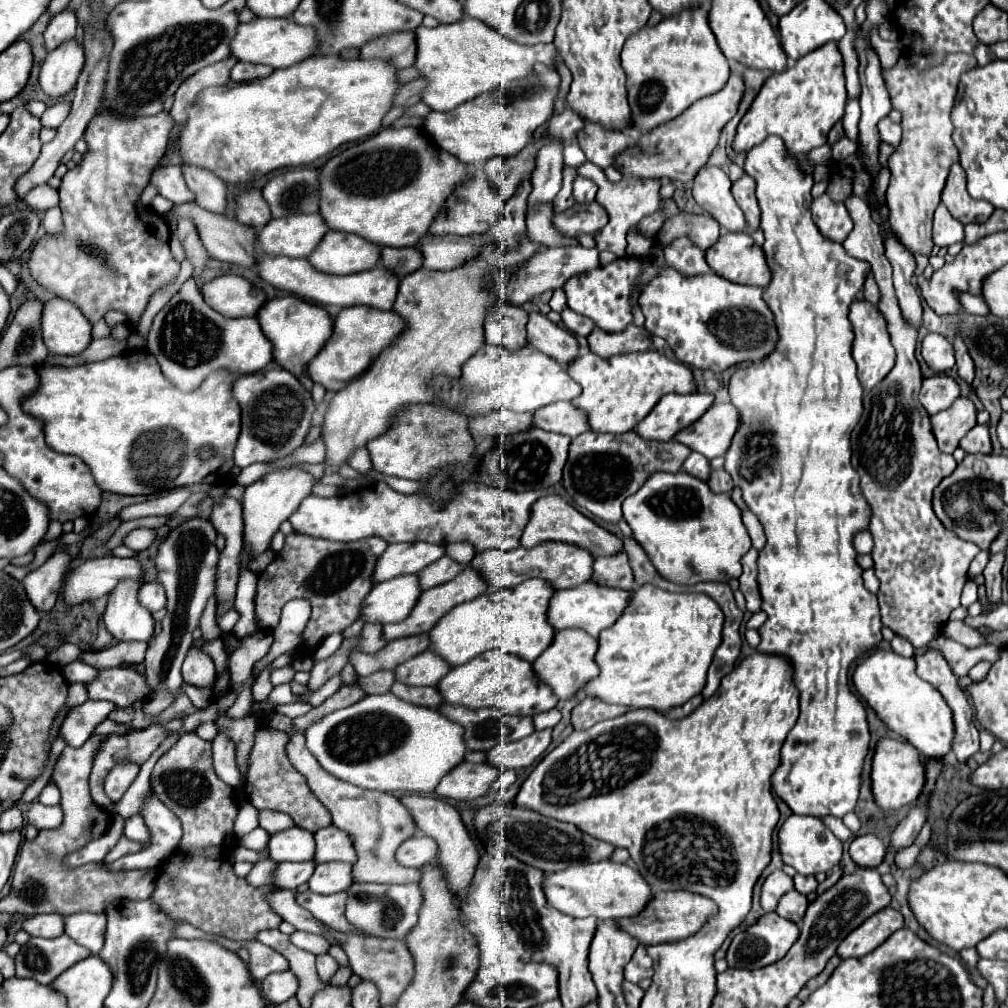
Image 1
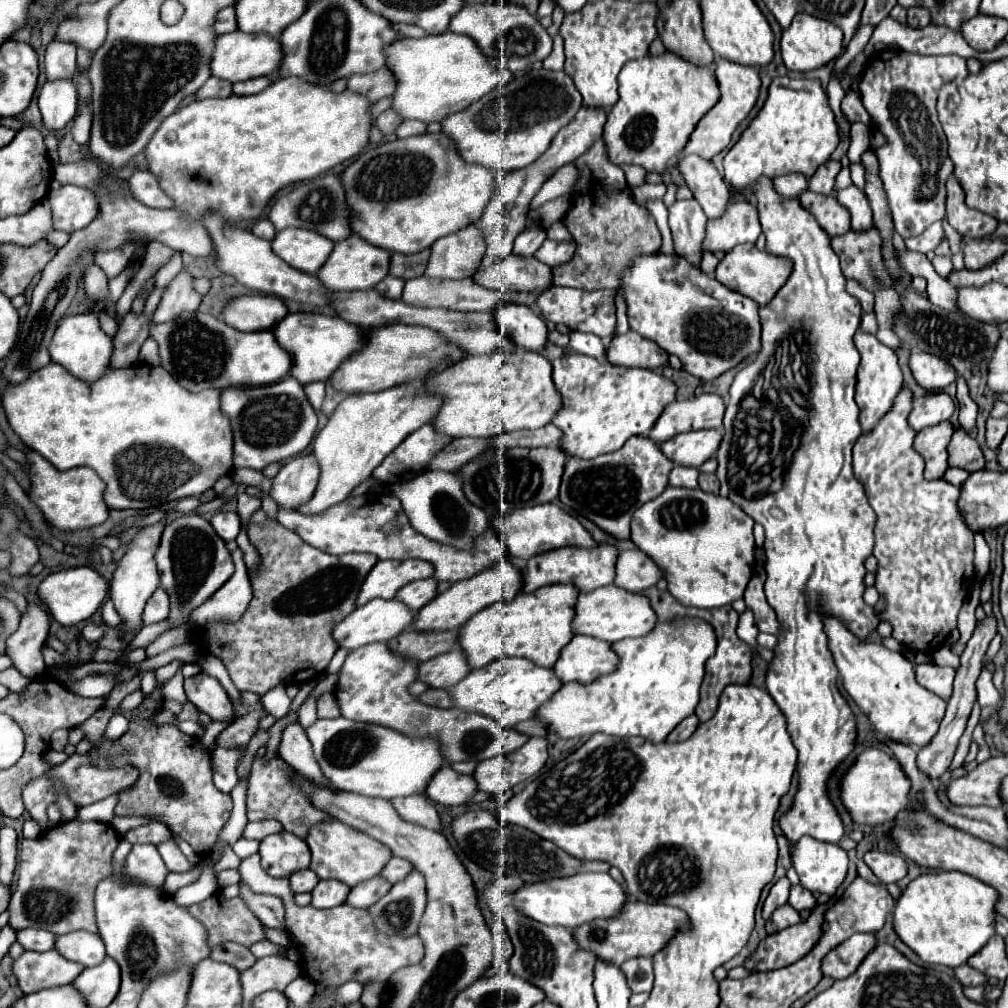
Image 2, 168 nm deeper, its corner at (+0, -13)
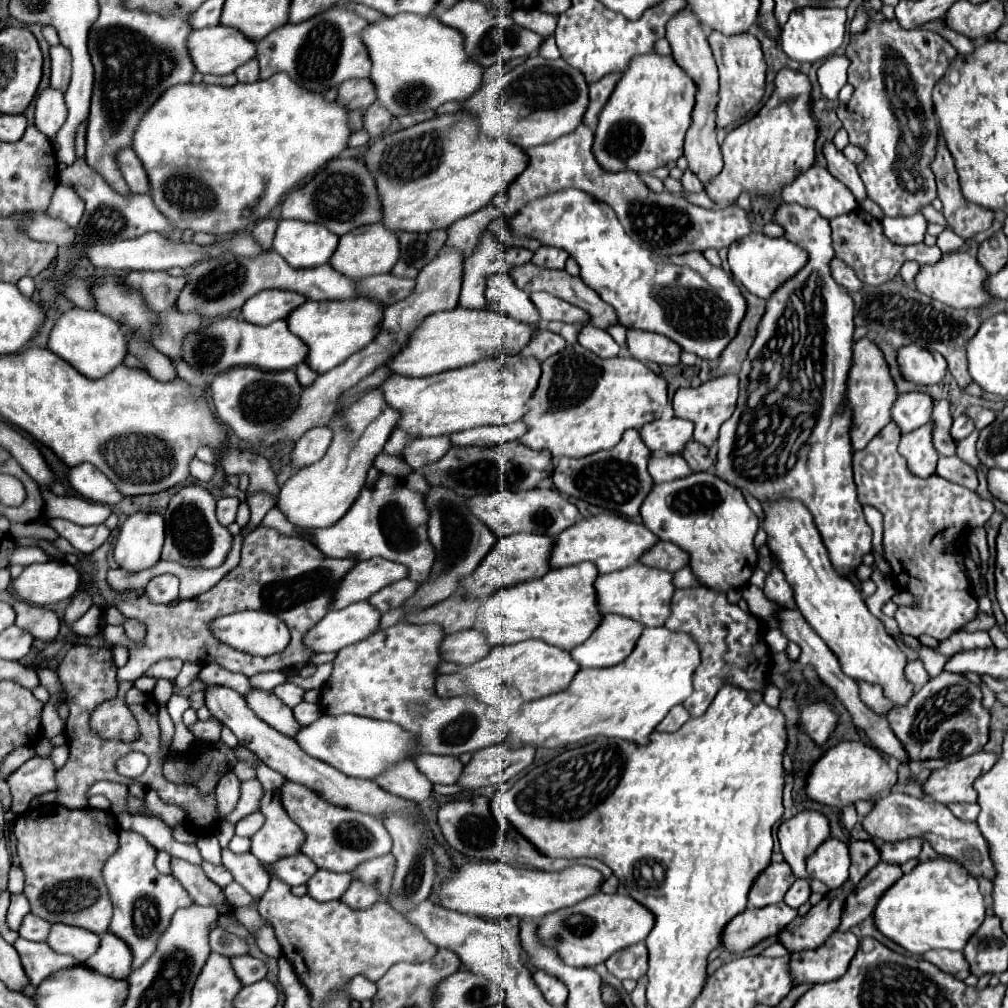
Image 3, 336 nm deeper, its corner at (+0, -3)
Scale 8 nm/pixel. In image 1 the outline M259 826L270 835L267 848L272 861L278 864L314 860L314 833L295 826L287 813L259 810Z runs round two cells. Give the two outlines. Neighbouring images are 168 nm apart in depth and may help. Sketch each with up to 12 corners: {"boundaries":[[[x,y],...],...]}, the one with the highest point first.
{"boundaries":[[[259,810],[259,826],[275,835],[295,826],[287,813]],[[291,826],[271,835],[277,864],[312,861],[314,833]]]}

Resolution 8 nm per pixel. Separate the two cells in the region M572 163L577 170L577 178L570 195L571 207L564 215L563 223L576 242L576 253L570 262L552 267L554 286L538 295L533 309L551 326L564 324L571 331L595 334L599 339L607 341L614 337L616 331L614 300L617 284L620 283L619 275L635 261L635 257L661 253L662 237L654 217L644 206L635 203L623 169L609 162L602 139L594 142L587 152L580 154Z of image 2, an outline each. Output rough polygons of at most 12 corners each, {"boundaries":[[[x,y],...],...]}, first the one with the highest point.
{"boundaries":[[[602,139],[573,160],[563,223],[576,242],[554,285],[617,289],[635,257],[661,253]],[[554,285],[534,311],[551,326],[610,340],[617,289]]]}

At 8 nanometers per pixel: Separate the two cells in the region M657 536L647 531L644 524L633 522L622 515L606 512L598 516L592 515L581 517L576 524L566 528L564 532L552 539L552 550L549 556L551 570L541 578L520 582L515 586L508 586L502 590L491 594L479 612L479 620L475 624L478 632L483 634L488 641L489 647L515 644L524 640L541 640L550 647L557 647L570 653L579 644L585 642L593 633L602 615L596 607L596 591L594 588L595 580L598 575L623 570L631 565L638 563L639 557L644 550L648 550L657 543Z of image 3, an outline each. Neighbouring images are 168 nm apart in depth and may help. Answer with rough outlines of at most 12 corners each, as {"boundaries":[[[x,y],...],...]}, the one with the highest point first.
{"boundaries":[[[606,512],[552,539],[551,569],[638,563],[657,536]],[[593,563],[497,590],[475,628],[491,649],[570,653],[602,619]]]}

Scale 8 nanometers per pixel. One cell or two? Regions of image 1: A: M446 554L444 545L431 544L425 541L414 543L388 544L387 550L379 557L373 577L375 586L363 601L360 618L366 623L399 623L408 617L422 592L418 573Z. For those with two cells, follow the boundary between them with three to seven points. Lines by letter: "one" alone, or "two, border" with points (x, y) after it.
A: two, border (417, 574), (399, 574), (392, 578), (375, 582)

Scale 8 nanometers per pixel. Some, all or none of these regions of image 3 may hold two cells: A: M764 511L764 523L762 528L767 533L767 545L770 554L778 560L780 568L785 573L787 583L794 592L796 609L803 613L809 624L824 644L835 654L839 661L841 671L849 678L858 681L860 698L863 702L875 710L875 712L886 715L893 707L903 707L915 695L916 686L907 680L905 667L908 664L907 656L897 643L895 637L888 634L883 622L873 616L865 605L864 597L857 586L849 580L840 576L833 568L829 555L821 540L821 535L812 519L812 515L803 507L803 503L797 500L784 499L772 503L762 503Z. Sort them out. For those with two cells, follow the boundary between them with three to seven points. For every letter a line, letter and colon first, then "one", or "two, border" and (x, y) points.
A: two, border (858, 681), (876, 684), (881, 689), (883, 696), (894, 706)

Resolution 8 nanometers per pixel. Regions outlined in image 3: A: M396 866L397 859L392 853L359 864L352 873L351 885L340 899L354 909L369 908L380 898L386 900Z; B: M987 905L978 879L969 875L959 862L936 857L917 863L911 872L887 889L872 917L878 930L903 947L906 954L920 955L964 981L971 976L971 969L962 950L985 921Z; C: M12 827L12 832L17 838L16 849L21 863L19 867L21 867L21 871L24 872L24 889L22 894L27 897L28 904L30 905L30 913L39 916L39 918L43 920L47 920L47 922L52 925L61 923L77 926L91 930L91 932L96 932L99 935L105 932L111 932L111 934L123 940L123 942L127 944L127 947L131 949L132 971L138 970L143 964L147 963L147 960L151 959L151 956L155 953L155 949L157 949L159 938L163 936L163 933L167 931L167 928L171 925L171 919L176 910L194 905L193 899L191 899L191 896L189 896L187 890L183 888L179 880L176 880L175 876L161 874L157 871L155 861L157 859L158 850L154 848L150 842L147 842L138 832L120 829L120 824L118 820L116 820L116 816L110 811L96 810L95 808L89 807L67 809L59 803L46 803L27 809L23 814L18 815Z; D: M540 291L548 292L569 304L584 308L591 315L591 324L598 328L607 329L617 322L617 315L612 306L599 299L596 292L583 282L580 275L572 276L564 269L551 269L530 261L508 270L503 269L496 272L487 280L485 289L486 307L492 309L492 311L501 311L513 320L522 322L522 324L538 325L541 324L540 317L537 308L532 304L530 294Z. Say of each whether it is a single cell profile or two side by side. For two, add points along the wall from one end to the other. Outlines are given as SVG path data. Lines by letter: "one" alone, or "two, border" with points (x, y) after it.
A: two, border (354, 877), (356, 876), (364, 882), (371, 883), (381, 894), (381, 897)
B: two, border (961, 951), (940, 948), (928, 950), (920, 955)
C: two, border (120, 829), (117, 846), (101, 868), (101, 877), (112, 908), (106, 931)
D: two, border (507, 270), (507, 274), (514, 284), (529, 295)

